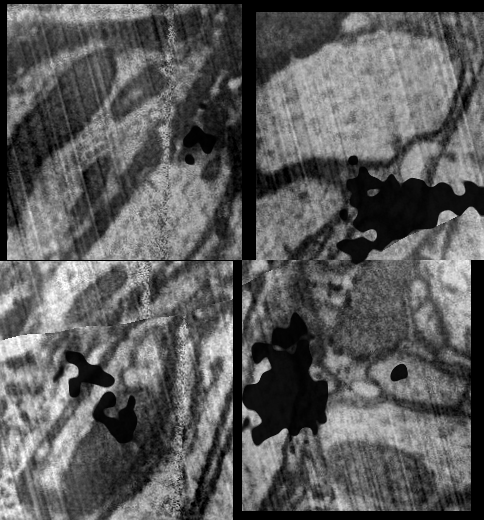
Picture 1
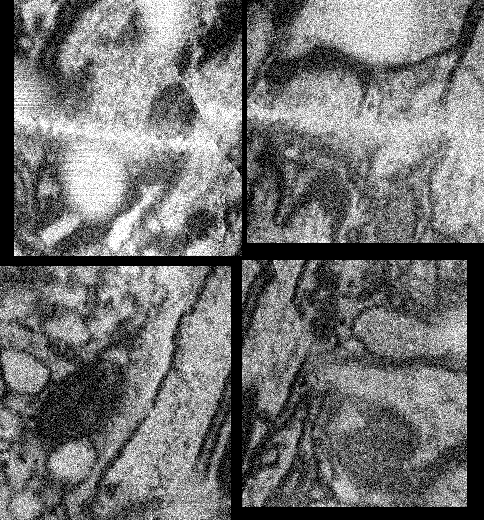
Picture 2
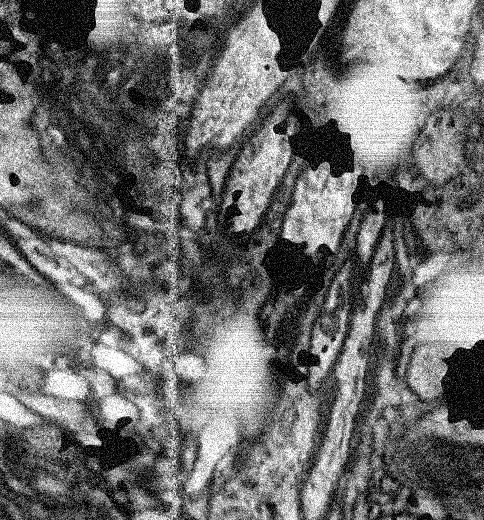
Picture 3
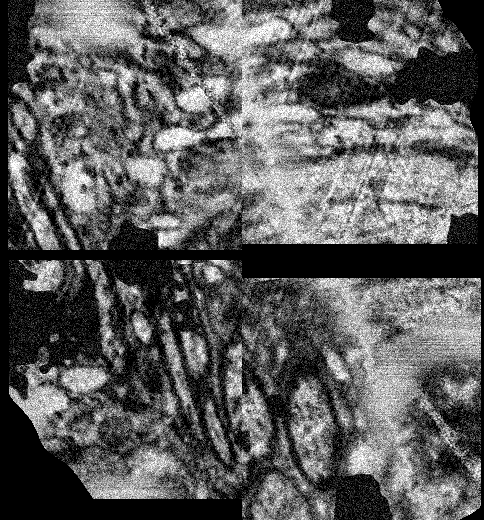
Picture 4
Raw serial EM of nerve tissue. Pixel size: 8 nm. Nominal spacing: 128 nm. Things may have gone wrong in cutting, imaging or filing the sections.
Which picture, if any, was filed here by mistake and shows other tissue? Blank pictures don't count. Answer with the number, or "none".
none

